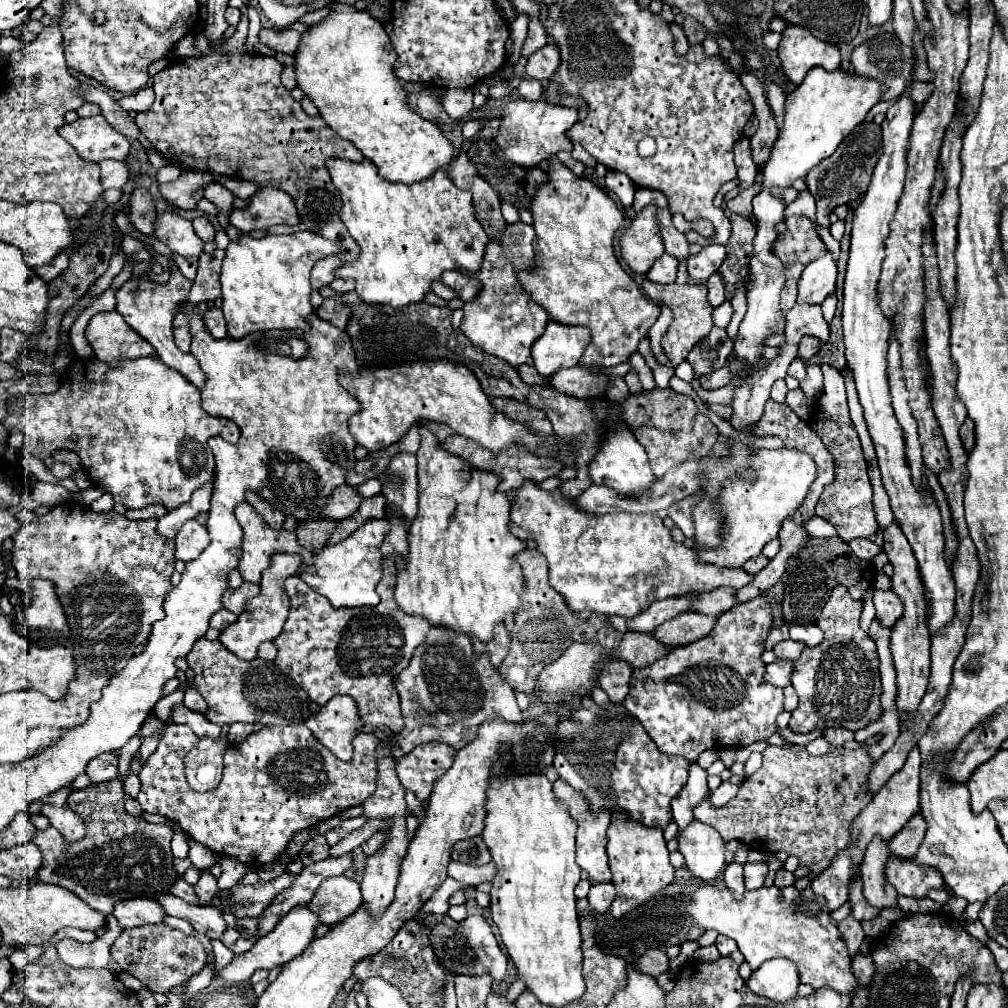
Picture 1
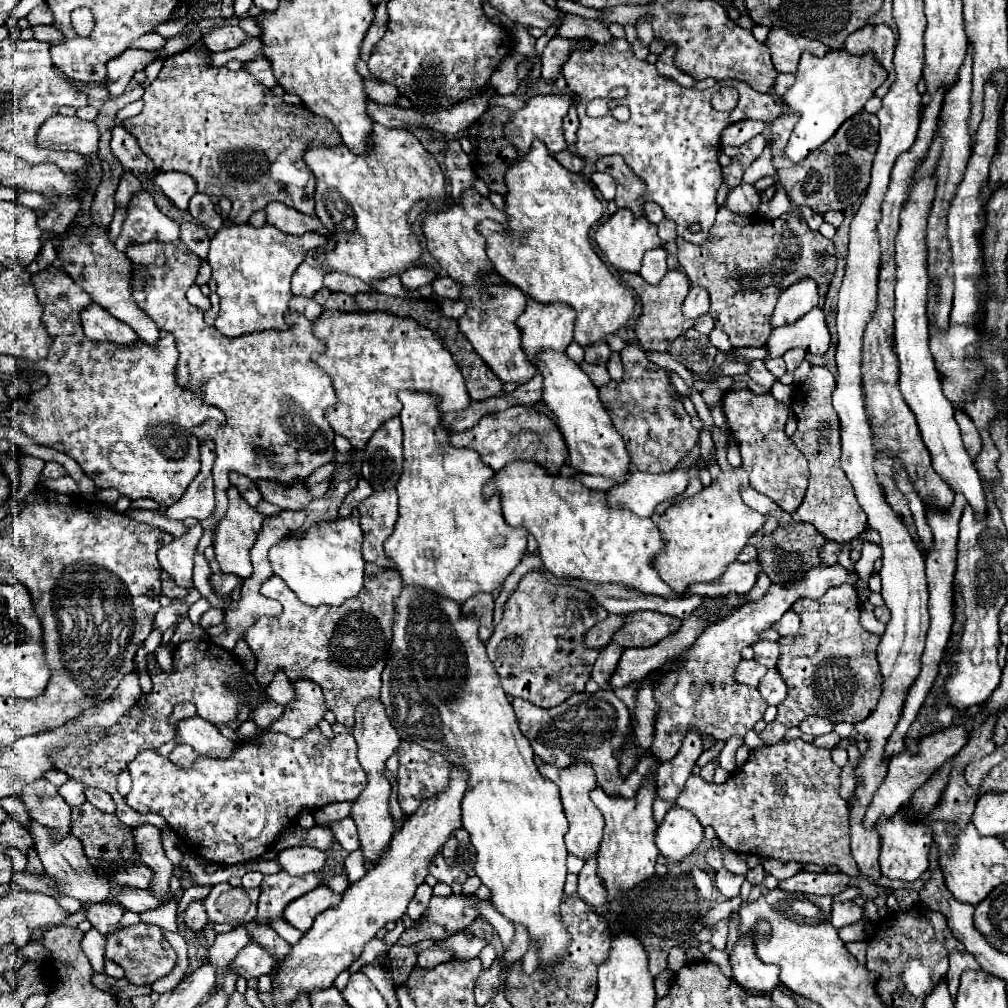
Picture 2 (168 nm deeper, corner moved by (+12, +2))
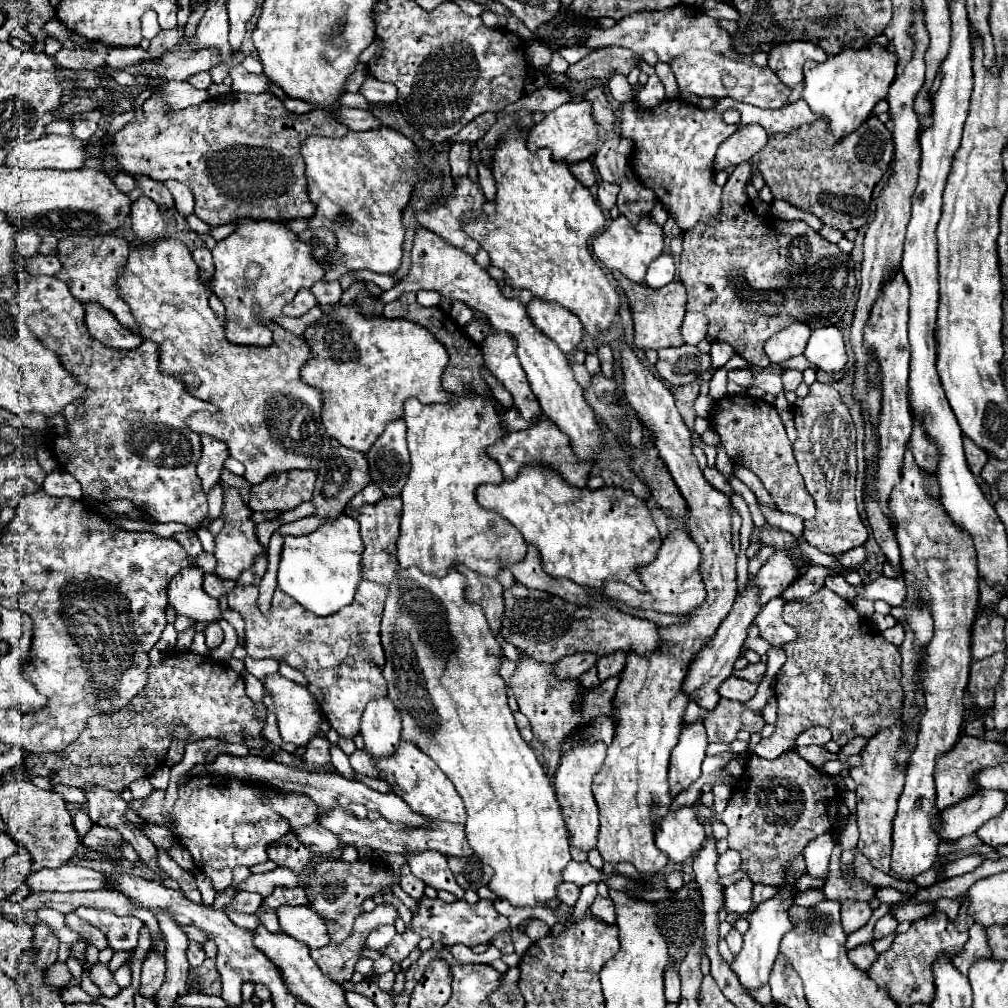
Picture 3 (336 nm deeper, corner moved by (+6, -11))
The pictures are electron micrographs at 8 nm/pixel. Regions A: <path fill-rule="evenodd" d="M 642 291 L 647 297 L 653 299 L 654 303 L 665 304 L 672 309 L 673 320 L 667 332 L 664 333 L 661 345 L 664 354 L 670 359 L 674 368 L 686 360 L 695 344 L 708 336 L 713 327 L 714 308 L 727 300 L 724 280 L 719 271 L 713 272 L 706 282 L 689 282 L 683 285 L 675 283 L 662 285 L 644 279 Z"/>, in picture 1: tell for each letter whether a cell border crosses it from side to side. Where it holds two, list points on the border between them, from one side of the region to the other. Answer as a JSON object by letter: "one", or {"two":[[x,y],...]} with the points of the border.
{"A":{"two":[[705,282],[707,299],[713,308]]}}

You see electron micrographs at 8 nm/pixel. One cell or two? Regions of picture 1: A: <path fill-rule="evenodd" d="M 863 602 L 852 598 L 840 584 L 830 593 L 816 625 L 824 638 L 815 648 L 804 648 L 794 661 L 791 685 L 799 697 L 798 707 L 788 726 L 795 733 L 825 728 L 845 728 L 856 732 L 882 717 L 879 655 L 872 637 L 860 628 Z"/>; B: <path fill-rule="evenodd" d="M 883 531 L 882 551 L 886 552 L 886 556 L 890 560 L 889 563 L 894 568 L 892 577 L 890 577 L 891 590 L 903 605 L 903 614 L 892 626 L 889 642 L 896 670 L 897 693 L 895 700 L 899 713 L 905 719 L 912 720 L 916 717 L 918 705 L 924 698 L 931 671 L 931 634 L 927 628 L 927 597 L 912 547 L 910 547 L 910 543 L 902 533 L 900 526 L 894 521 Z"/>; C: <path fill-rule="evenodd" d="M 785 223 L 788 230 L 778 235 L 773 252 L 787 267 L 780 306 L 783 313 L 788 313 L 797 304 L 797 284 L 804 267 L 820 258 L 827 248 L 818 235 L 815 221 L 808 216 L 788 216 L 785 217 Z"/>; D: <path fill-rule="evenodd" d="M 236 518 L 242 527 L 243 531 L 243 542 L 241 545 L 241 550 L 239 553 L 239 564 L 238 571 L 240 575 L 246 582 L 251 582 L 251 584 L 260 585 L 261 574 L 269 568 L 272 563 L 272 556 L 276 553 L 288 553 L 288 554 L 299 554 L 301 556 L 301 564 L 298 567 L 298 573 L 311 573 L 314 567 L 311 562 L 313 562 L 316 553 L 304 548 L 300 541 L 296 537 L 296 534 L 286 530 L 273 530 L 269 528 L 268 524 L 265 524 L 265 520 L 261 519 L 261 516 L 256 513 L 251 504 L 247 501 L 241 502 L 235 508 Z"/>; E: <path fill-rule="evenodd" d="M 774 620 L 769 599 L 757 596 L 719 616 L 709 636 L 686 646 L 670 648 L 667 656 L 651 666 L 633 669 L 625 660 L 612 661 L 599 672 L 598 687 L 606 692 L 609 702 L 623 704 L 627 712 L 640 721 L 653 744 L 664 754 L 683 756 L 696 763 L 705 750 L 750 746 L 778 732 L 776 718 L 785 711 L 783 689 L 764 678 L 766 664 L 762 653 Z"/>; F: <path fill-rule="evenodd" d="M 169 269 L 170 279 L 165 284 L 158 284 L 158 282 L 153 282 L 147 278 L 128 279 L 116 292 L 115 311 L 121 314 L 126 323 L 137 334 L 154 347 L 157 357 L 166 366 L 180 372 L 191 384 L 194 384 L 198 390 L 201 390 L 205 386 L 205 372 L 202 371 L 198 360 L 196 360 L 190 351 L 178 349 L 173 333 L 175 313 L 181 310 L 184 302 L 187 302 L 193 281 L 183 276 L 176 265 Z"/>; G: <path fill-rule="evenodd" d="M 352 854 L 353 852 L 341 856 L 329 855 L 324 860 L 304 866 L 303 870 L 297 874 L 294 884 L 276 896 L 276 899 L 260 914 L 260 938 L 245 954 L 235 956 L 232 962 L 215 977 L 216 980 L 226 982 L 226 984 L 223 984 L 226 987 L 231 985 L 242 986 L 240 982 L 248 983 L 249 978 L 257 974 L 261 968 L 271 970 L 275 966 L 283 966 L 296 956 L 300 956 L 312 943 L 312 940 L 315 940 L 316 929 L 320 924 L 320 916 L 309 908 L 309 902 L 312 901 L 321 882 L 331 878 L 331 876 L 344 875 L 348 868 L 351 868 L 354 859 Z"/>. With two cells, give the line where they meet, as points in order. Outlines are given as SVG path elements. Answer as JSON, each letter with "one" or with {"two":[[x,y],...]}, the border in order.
{"A":"one","B":"one","C":"one","D":"one","E":{"two":[[633,669],[629,677],[628,692],[623,703]]},"F":"one","G":{"two":[[308,905],[296,905],[272,929],[261,936]]}}

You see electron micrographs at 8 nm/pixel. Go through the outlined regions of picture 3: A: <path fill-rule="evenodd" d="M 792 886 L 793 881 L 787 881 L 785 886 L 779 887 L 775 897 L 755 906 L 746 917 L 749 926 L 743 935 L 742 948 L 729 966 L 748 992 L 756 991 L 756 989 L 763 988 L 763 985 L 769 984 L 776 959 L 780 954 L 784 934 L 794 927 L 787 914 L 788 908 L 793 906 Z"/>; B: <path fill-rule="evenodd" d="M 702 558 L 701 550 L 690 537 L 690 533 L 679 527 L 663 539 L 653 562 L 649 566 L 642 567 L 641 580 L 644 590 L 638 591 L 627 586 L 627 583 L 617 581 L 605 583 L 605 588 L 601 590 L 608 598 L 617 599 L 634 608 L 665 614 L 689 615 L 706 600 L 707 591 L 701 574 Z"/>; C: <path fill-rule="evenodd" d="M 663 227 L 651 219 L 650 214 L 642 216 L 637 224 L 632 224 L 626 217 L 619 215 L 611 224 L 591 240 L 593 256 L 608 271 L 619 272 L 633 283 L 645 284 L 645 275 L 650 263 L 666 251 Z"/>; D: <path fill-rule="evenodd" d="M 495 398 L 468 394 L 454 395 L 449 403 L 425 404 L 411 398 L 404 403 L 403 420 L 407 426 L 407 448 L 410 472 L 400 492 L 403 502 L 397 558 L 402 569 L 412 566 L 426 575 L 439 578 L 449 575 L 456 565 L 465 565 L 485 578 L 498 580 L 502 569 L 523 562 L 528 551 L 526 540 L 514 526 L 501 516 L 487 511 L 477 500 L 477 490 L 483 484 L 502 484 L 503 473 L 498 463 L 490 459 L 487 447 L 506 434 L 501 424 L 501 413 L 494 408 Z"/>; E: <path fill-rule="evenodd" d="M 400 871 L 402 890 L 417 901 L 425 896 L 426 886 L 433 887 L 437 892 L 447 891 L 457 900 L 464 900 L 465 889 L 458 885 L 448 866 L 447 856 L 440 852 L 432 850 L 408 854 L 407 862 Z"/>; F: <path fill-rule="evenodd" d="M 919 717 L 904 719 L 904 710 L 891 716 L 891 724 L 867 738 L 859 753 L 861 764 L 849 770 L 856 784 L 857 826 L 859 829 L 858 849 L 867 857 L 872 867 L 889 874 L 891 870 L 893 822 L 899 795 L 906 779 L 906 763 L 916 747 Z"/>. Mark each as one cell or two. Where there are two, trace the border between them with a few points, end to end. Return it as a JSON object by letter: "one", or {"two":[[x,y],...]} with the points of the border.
{"A":"one","B":"one","C":"one","D":"one","E":{"two":[[407,862],[411,872],[427,885]]},"F":"one"}

